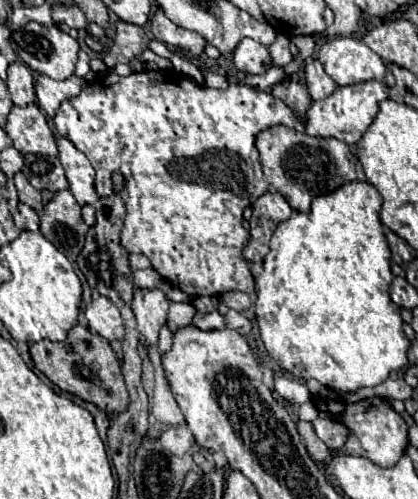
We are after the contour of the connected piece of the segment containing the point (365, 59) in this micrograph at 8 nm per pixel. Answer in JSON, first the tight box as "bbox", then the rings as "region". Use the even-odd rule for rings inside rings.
{"bbox":[318,36,386,86],"region":[[[352,36],[328,38],[318,52],[318,60],[338,86],[384,80],[386,74],[382,58],[372,52],[362,40],[356,40]]]}

